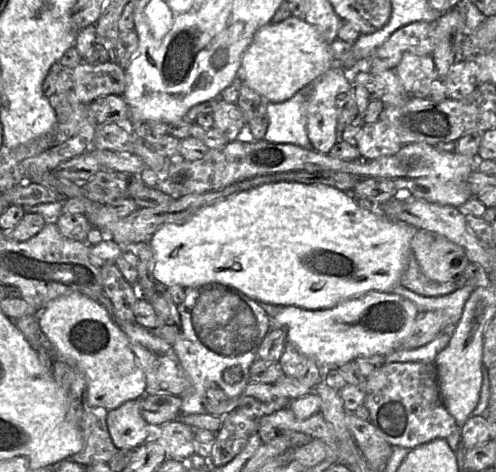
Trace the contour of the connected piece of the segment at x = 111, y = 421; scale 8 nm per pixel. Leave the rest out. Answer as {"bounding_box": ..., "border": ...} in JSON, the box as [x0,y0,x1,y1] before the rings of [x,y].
{"bounding_box":[107,399,159,449],"border":[[[140,399],[130,400],[120,407],[110,410],[107,416],[108,431],[113,444],[118,449],[133,449],[145,443],[148,439],[154,439],[153,431],[159,426],[150,426],[142,417]]]}

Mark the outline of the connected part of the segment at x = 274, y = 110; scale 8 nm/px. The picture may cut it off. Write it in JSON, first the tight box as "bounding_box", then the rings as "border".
{"bounding_box":[264,85,313,149],"border":[[[310,85],[302,88],[284,102],[268,102],[269,124],[264,140],[290,143],[313,149],[306,131],[306,108]]]}

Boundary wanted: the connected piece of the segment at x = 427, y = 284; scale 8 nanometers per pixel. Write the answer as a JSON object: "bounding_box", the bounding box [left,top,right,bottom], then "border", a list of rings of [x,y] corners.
{"bounding_box":[400,252,459,296],"border":[[[412,252],[401,276],[400,284],[425,296],[441,296],[459,288],[457,282],[438,282],[425,276]]]}

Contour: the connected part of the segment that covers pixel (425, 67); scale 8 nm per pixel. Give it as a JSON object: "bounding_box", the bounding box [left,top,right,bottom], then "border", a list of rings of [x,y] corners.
{"bounding_box":[395,53,438,95],"border":[[[405,53],[395,72],[411,95],[426,93],[430,83],[438,78],[432,55]]]}

